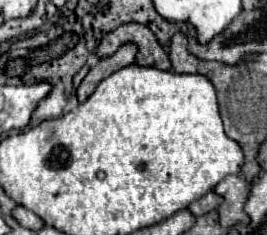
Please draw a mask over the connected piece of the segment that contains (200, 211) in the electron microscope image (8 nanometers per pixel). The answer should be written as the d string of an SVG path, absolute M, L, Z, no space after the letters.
M209 192L209 194L205 194L203 198L199 198L199 200L191 202L187 210L189 210L193 216L203 216L203 214L207 214L207 212L215 210L221 202L223 202L223 198L221 198L221 196L217 196L215 192Z

